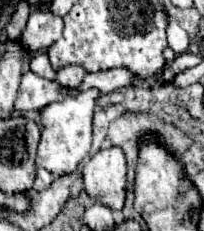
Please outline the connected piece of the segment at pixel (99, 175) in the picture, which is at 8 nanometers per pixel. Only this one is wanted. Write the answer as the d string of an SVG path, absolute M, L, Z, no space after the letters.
M120 147L100 149L82 169L86 193L114 211L124 207L126 197L126 159Z

